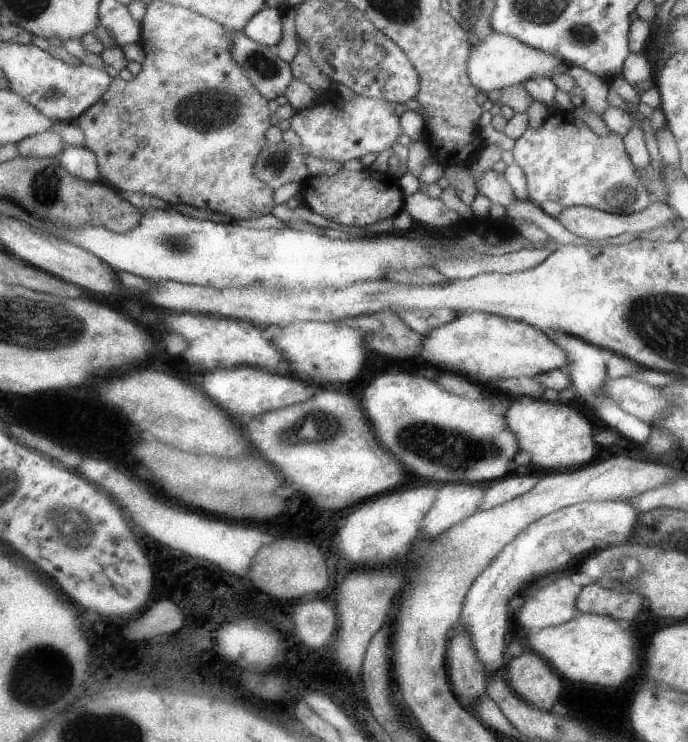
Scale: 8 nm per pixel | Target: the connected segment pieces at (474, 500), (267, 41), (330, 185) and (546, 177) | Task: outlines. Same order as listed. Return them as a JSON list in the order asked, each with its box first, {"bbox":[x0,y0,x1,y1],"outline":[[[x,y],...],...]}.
[{"bbox":[423,484,485,538],"outline":[[[481,484],[440,485],[423,521],[425,536],[435,538],[450,526],[475,514],[479,510],[484,492],[485,488]]]},{"bbox":[243,7,284,46],"outline":[[[267,7],[255,14],[243,32],[262,45],[275,46],[284,35],[284,11],[277,7]]]},{"bbox":[302,168,405,226],"outline":[[[365,168],[362,171],[344,170],[335,175],[311,175],[302,188],[305,204],[321,216],[347,226],[371,226],[379,220],[395,217],[404,209],[405,196],[399,178],[393,173],[382,173]]]},{"bbox":[511,110,652,215],"outline":[[[562,110],[555,112],[555,114],[550,114],[537,129],[533,129],[532,127],[528,126],[522,132],[522,135],[514,140],[514,145],[511,150],[514,163],[521,168],[526,178],[526,188],[528,194],[527,199],[535,205],[539,205],[541,202],[545,202],[545,200],[553,200],[553,202],[558,202],[563,209],[565,207],[574,206],[591,207],[592,209],[597,209],[606,213],[622,215],[630,215],[631,213],[636,213],[643,210],[652,201],[651,194],[645,187],[643,187],[641,178],[636,176],[634,171],[635,168],[633,168],[629,155],[626,153],[622,138],[623,137],[617,133],[610,133],[609,135],[603,137],[598,136],[595,132],[593,132],[593,130],[589,129],[589,127],[587,127],[581,119],[568,116]]]}]

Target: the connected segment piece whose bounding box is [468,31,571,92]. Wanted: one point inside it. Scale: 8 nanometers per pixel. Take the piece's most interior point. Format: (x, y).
(498, 61)

